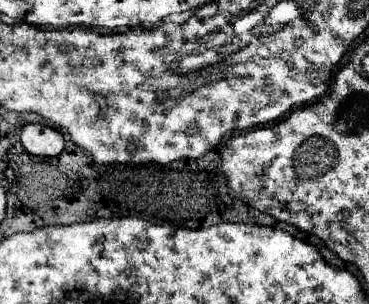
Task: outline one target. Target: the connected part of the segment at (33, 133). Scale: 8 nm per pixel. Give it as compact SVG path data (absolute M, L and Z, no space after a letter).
M27 124L21 132L21 144L29 154L35 156L57 156L65 140L59 130L43 124Z

